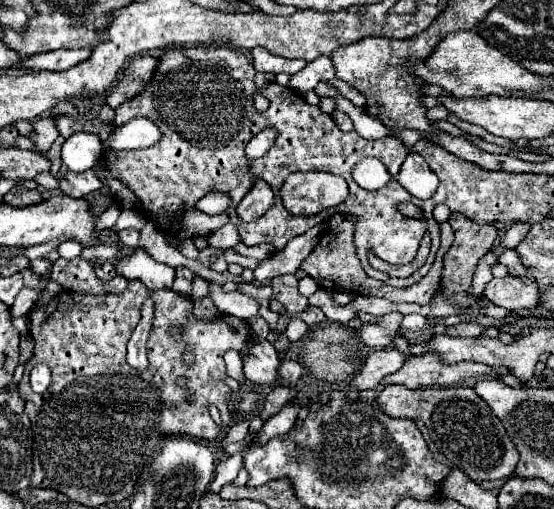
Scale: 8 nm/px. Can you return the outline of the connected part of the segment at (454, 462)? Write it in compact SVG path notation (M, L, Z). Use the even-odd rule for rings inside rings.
M387 385L377 403L381 409L391 417L405 417L405 419L421 419L431 429L435 425L437 449L445 453L451 467L461 469L467 477L475 483L485 479L505 479L513 475L515 465L519 461L519 453L505 433L501 421L493 415L493 411L483 405L473 389L469 387L443 387L443 389L407 389L403 385ZM433 413L437 413L433 423Z

